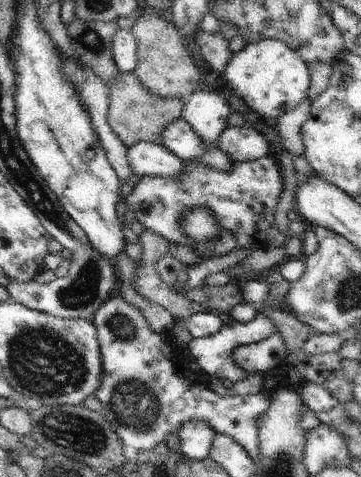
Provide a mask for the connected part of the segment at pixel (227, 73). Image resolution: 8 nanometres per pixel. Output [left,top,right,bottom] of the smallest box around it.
[222,39,311,122]

